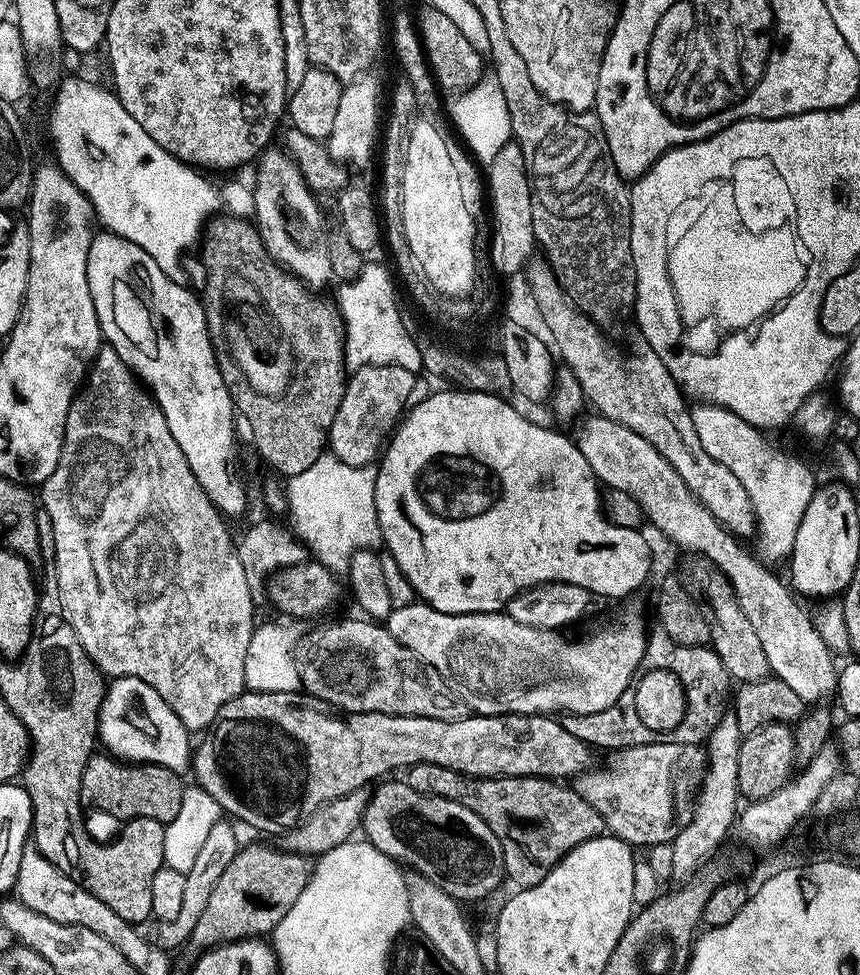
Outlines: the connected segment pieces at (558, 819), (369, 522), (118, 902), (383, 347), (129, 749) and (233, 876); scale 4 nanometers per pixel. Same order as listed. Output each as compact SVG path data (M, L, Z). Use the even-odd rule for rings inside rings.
M413 764L407 769L406 782L427 796L457 800L491 823L494 834L504 846L504 863L520 864L529 860L540 870L557 864L582 842L605 835L606 818L575 787L543 776L497 776L473 778L446 766Z
M321 454L310 470L287 477L287 513L292 516L291 531L313 553L316 551L317 561L328 562L333 556L344 566L353 553L365 546L381 543L376 509L376 474L375 467L351 468L334 455Z
M138 818L127 821L118 838L108 844L100 844L93 835L84 844L88 856L80 856L80 873L77 879L88 892L94 894L120 918L133 926L150 920L153 910L154 878L164 863L164 840L166 827L158 819ZM116 868L124 868L124 892L108 892L108 880L116 880Z
M365 263L353 280L341 283L338 307L344 320L344 363L349 369L365 368L368 364L397 364L413 370L422 369L422 356L416 345L417 337L406 332L400 317L401 305L396 305L396 288L392 276L380 264Z
M117 676L107 685L107 692L101 704L98 740L111 755L134 764L157 764L166 766L172 772L181 774L194 760L194 746L188 743L190 733L183 722L174 714L168 701L153 684L149 684L143 676Z
M245 843L234 854L230 866L222 870L222 878L218 878L218 883L214 885L214 894L210 894L210 902L206 902L206 910L202 910L202 918L198 918L187 943L192 944L196 954L200 954L221 944L233 944L236 940L267 937L278 926L278 922L290 914L294 902L298 902L298 894L306 890L313 869L313 861L301 852L292 852L283 846L271 848L268 844Z

